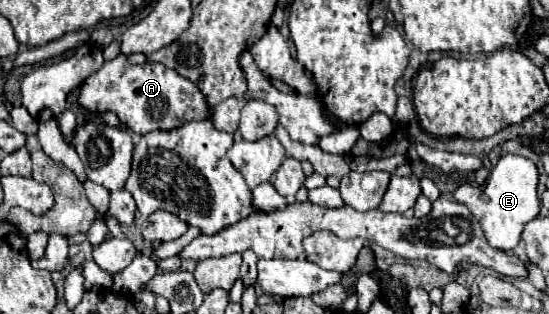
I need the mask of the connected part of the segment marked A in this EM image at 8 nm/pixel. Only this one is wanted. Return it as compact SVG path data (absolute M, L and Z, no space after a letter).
M117 55L111 61L105 61L99 71L89 75L81 83L79 105L93 113L113 111L121 123L135 131L135 133L149 133L149 131L171 131L195 119L207 119L213 115L213 107L207 103L201 89L181 77L177 71L165 67L163 63L145 63L145 65L131 65L125 55Z

